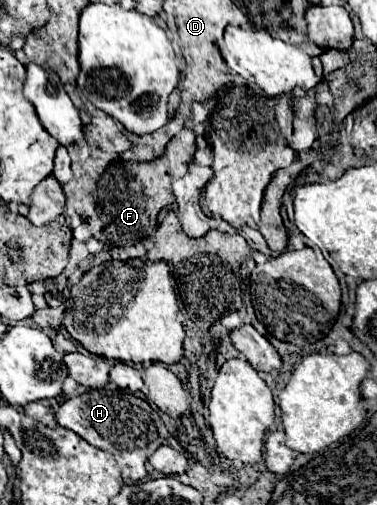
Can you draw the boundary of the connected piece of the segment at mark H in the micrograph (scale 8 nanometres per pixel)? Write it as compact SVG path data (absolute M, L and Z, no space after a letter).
M91 389L75 399L65 401L55 413L57 425L75 431L89 445L111 453L125 481L141 481L147 475L147 457L155 453L169 437L159 413L143 399L123 393L121 389Z

